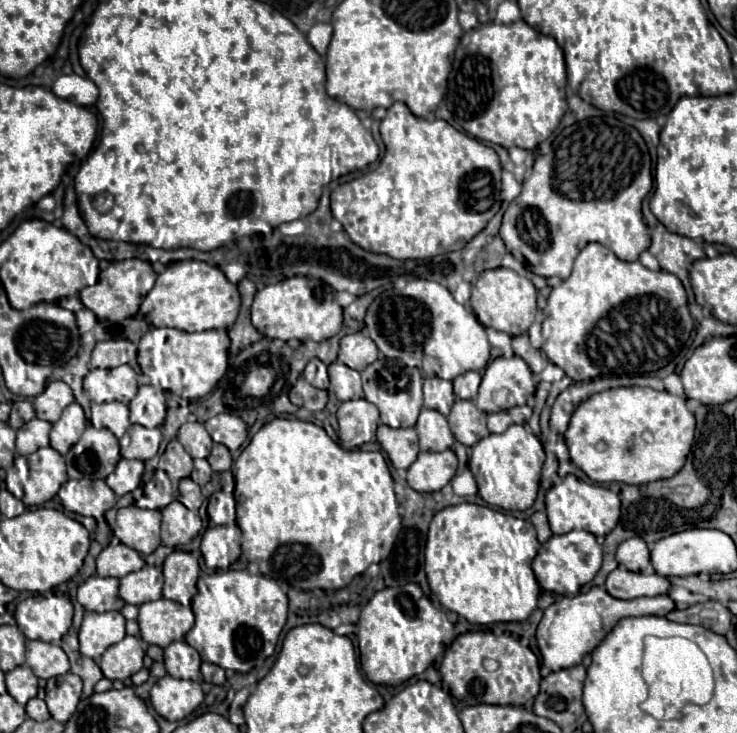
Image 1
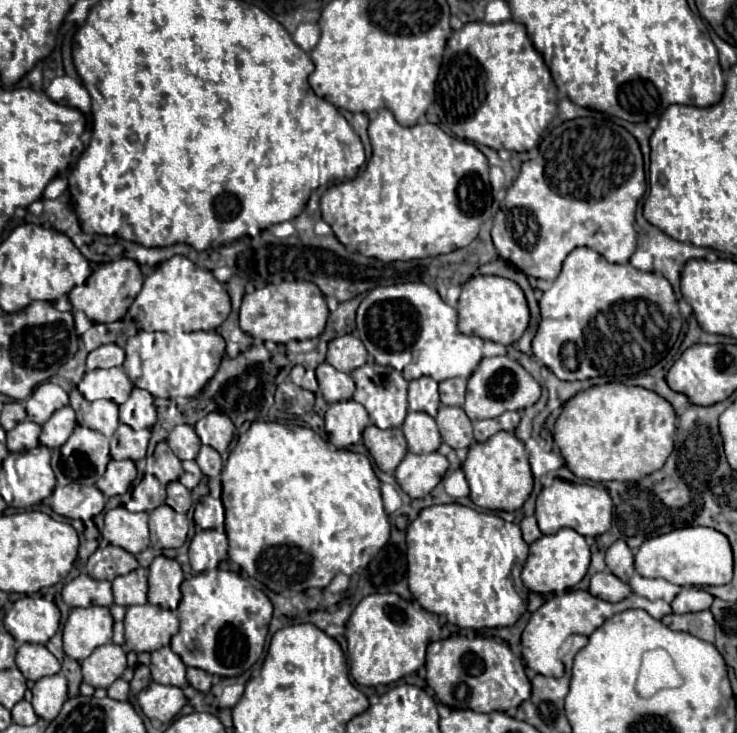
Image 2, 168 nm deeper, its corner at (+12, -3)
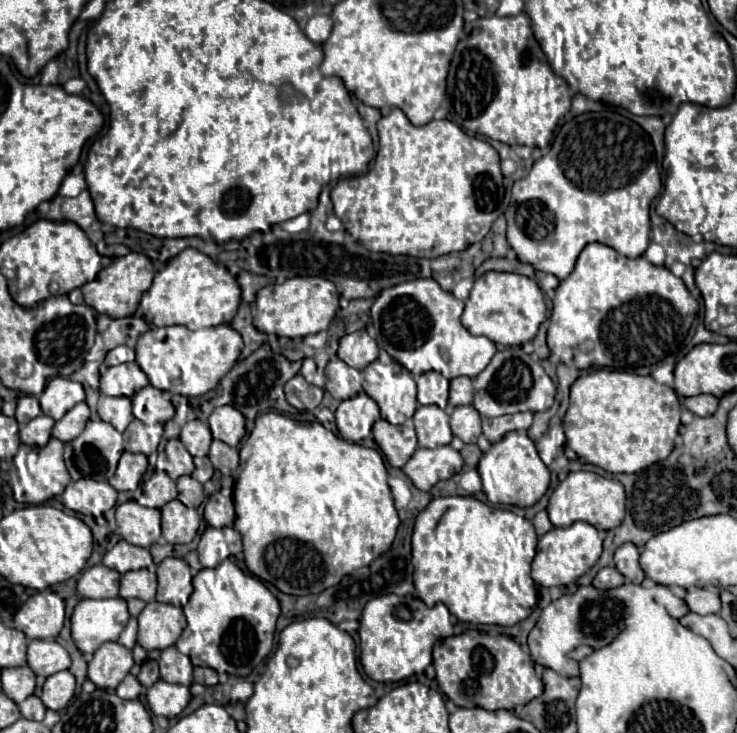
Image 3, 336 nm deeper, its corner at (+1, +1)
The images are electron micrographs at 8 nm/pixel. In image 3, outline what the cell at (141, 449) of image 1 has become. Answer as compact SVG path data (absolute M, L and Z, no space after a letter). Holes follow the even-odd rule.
M133 420L127 430L123 432L123 438L127 438L127 452L141 452L145 456L149 456L151 452L157 450L159 440L163 434L163 426L161 424L143 424L139 420Z

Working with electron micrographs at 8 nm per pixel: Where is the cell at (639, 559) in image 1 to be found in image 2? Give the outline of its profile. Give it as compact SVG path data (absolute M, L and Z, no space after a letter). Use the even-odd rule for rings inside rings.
M616 540L606 550L606 568L624 582L634 576L634 554L624 540Z

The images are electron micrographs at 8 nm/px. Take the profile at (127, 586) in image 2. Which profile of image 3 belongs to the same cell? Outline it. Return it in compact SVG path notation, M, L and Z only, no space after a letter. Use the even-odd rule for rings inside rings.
M143 568L143 570L123 574L119 596L125 600L139 598L139 600L151 602L151 600L155 600L155 588L157 588L155 574L147 568Z

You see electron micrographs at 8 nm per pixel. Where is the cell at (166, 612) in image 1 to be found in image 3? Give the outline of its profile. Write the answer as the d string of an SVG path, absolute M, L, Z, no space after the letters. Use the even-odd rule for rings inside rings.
M149 602L139 614L137 644L145 650L165 650L177 642L183 628L187 626L181 608L161 602Z

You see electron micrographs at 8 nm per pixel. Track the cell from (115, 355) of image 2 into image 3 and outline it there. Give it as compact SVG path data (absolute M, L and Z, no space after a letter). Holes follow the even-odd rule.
M117 346L117 348L113 348L111 352L107 352L105 366L117 366L117 364L131 362L131 360L135 360L133 348L129 348L129 346Z

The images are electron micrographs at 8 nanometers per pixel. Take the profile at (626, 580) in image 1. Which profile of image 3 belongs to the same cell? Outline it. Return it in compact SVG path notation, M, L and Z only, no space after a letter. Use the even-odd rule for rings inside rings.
M601 568L599 572L597 572L597 576L595 576L595 580L593 580L593 586L595 588L603 588L603 590L607 590L607 588L617 588L617 586L621 586L623 584L623 576L615 570L615 568Z

